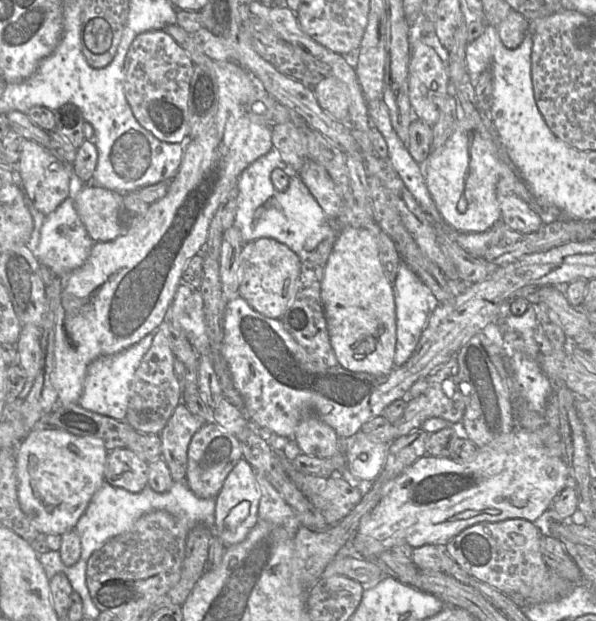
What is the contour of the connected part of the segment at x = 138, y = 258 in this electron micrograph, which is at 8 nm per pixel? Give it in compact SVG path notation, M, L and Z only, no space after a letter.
M177 24L168 25L164 29L189 55L194 65L203 65L211 69L216 77L219 92L218 111L214 119L208 126L196 137L188 139L185 143L185 149L181 165L172 179L171 185L167 194L160 200L150 204L147 213L140 219L134 222L126 222L124 233L113 241L109 242L94 242L91 252L86 262L79 268L70 272L65 280L65 287L62 292L62 300L56 310L55 320L55 369L51 375L52 384L58 394L59 404L77 403L82 395L84 379L89 365L101 356L117 354L130 346L139 342L143 337L151 332L155 332L170 315L170 308L181 283L181 277L187 262L197 254L202 253L210 227L212 218L214 217L223 197L230 188L237 184L238 178L242 172L258 158L267 154L274 146L272 143L272 128L263 123L253 122L247 112L246 105L251 105L256 102L255 96L258 93L258 88L264 90L261 82L255 79L245 68L233 60L229 61L214 61L208 57L197 44L192 34L185 31Z

